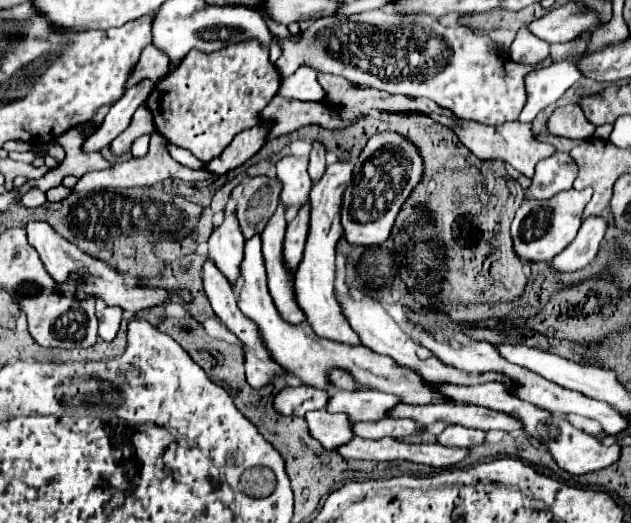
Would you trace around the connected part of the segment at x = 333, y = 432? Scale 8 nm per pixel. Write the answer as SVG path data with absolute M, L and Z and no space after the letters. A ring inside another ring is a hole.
M318 410L318 412L308 412L306 422L308 422L310 434L326 450L334 450L342 444L348 444L354 438L354 432L352 432L354 422L346 414L330 414L326 410Z

